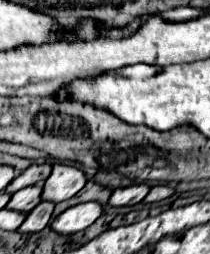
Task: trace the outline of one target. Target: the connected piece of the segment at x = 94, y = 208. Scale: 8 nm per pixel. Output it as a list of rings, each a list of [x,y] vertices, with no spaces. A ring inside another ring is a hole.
[[[80,203],[70,209],[66,209],[58,219],[52,221],[52,229],[62,233],[62,235],[72,235],[78,231],[84,231],[90,227],[98,217],[102,215],[102,205],[100,203]]]

